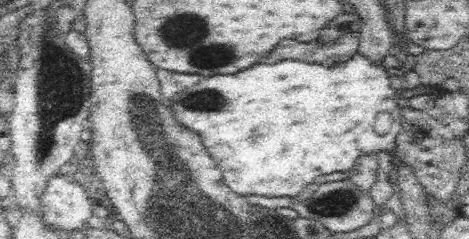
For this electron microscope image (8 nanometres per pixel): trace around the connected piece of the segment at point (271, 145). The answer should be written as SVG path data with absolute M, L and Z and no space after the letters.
M358 51L347 61L339 63L337 67L325 67L319 63L307 63L306 61L281 61L273 65L253 65L245 71L239 71L237 75L223 75L213 73L209 77L203 77L202 80L179 92L173 101L168 104L169 110L173 113L175 120L181 125L193 130L202 139L207 151L215 159L215 163L221 167L225 183L231 187L231 191L241 195L261 195L265 197L297 197L307 185L313 184L313 180L319 175L327 175L334 171L349 171L362 155L372 154L379 151L393 153L396 147L396 138L402 128L403 115L401 112L401 98L396 89L391 88L389 84L389 75L381 63L371 61L366 55L361 55Z

